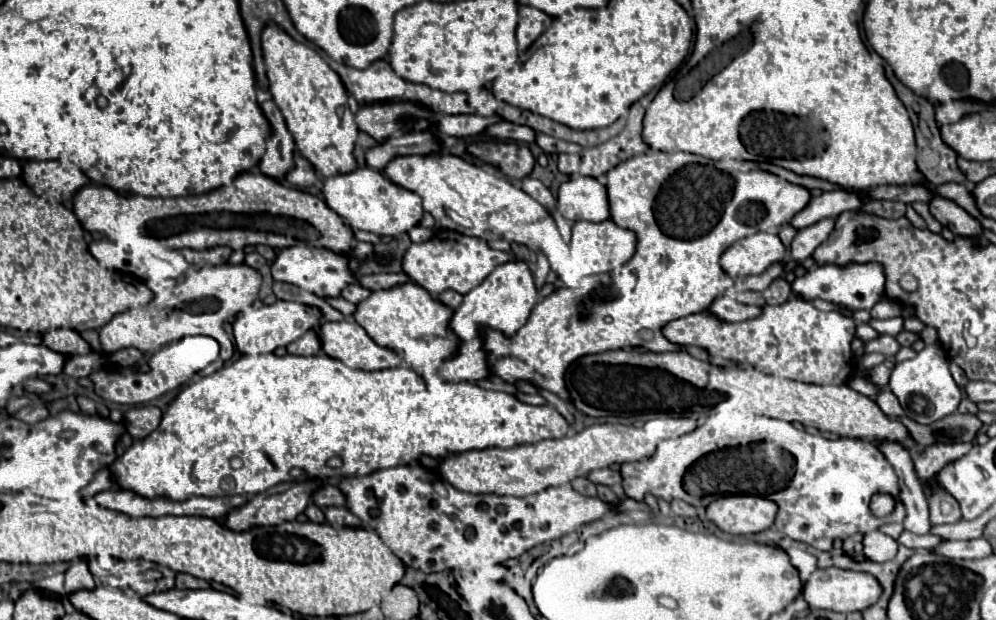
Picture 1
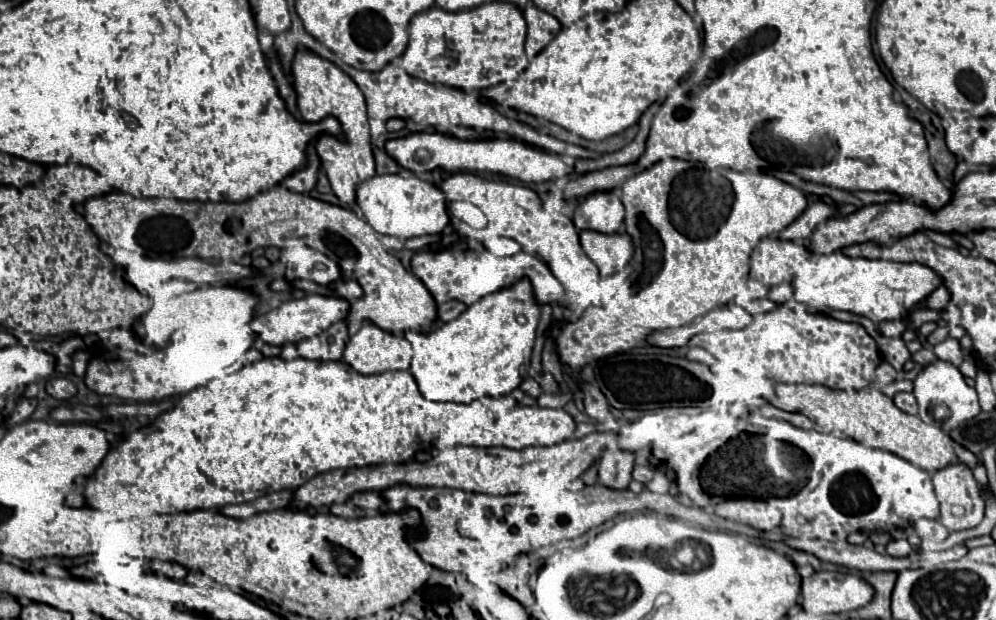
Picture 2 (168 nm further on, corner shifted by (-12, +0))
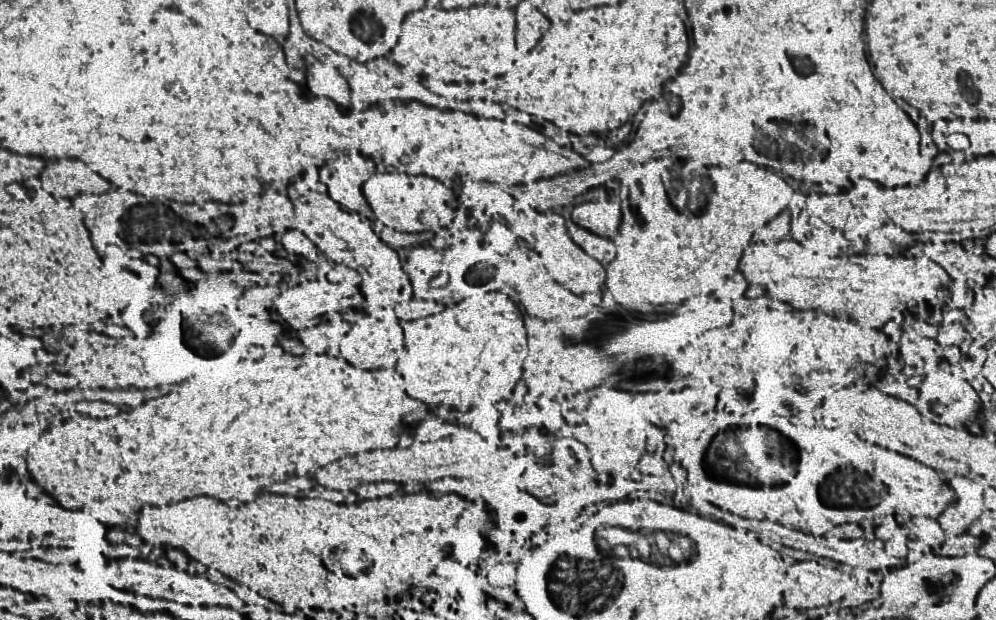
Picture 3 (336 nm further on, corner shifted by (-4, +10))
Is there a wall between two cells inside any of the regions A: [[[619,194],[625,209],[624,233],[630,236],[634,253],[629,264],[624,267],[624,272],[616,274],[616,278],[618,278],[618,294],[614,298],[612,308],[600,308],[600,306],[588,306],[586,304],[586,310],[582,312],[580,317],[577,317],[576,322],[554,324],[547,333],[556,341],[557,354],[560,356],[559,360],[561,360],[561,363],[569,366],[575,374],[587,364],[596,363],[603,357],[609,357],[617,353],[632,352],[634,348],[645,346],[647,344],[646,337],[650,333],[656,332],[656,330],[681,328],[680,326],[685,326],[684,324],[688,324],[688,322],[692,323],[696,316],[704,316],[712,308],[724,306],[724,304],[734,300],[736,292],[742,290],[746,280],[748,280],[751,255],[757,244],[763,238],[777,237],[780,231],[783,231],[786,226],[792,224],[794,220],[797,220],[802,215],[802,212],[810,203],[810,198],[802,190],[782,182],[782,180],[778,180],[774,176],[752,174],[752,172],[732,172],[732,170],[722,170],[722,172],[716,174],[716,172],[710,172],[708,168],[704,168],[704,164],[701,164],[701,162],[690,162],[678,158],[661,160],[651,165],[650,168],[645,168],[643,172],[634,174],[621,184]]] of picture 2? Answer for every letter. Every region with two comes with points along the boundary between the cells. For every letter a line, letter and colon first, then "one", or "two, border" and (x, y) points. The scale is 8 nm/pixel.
A: one

